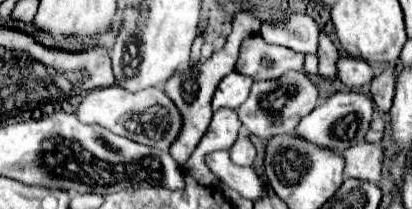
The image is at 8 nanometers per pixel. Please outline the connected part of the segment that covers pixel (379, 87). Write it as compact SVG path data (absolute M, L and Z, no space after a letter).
M384 69L382 73L378 73L374 77L374 81L370 83L370 93L374 103L378 105L378 109L388 111L394 99L394 85L396 85L396 77L392 69Z

